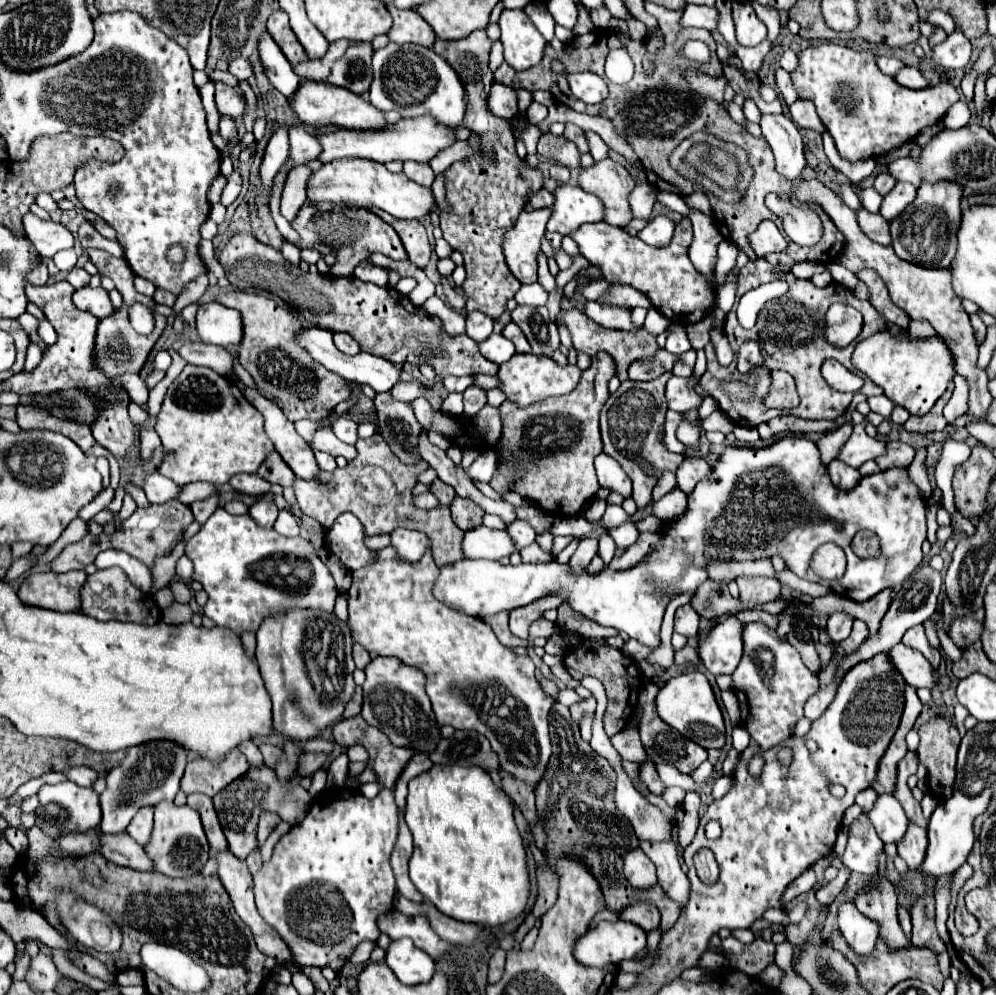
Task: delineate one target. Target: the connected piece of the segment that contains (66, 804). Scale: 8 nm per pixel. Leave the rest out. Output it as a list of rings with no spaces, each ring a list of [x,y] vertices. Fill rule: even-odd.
[[[64,780],[54,786],[42,786],[38,792],[40,804],[36,808],[36,824],[46,830],[52,838],[56,838],[62,830],[68,832],[88,832],[92,828],[98,828],[100,824],[100,804],[98,794],[92,788],[82,788],[70,780]]]

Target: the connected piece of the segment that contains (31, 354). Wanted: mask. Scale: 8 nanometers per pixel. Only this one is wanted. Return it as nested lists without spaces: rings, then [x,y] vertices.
[[[30,340],[24,370],[32,370],[32,368],[36,368],[36,362],[40,362],[40,358],[42,358],[42,348],[40,348],[40,344],[38,344],[36,340]]]

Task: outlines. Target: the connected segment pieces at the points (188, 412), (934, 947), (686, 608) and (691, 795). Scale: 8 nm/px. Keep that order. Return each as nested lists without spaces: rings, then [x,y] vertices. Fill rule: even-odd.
[[[186,364],[182,374],[168,386],[156,432],[164,446],[164,460],[158,472],[178,486],[198,480],[214,486],[228,484],[234,474],[256,472],[266,454],[274,450],[264,432],[262,414],[228,378],[206,366]]]
[[[924,894],[922,898],[918,898],[910,914],[912,914],[912,938],[910,938],[912,946],[932,950],[938,956],[938,966],[940,966],[942,976],[948,978],[950,976],[950,956],[934,924],[934,896]]]
[[[684,604],[676,610],[674,632],[684,634],[688,640],[696,640],[698,638],[698,624],[700,624],[700,616],[690,604]]]
[[[688,792],[682,806],[676,810],[678,812],[678,844],[686,848],[696,834],[698,828],[698,808],[700,808],[700,796],[696,792]]]

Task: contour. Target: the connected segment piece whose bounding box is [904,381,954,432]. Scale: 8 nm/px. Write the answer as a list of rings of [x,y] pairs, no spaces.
[[[951,381],[946,388],[944,394],[932,406],[932,410],[924,416],[912,416],[906,420],[904,428],[910,432],[934,432],[934,430],[944,430],[946,428],[946,418],[942,416],[942,408],[952,396],[954,390],[954,382]]]

